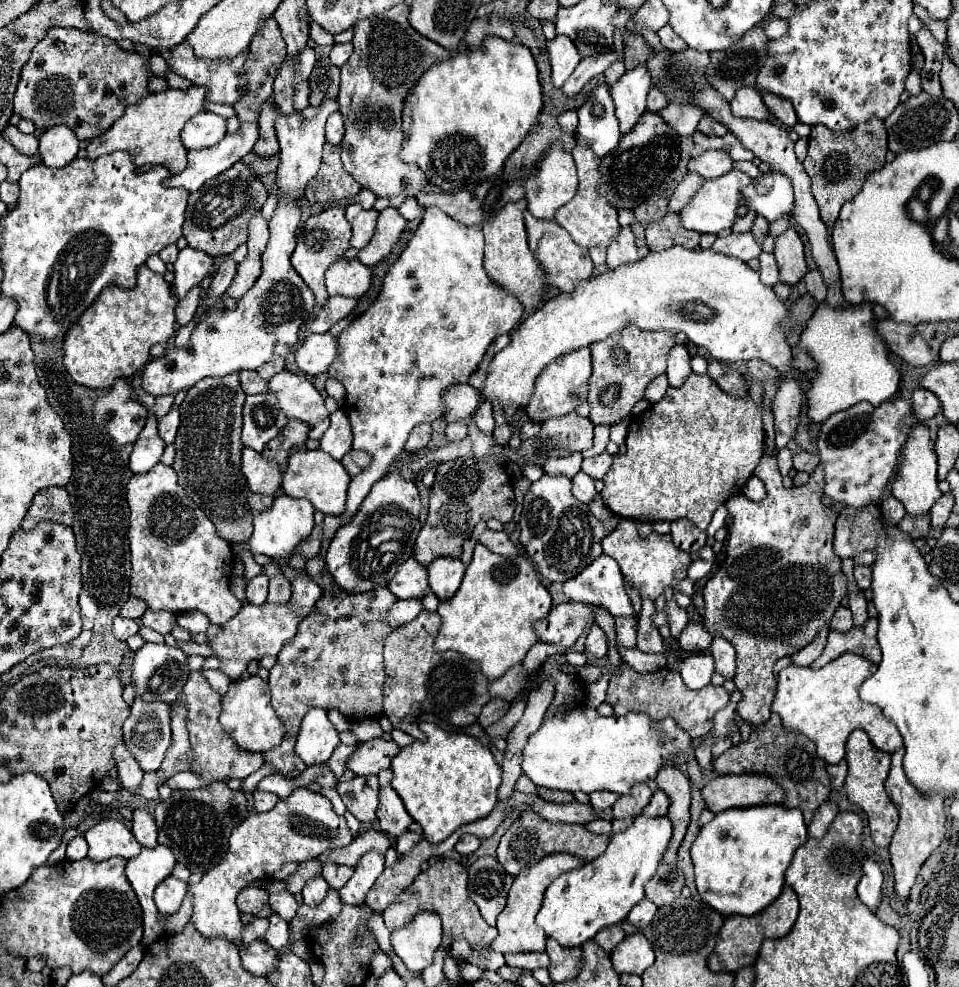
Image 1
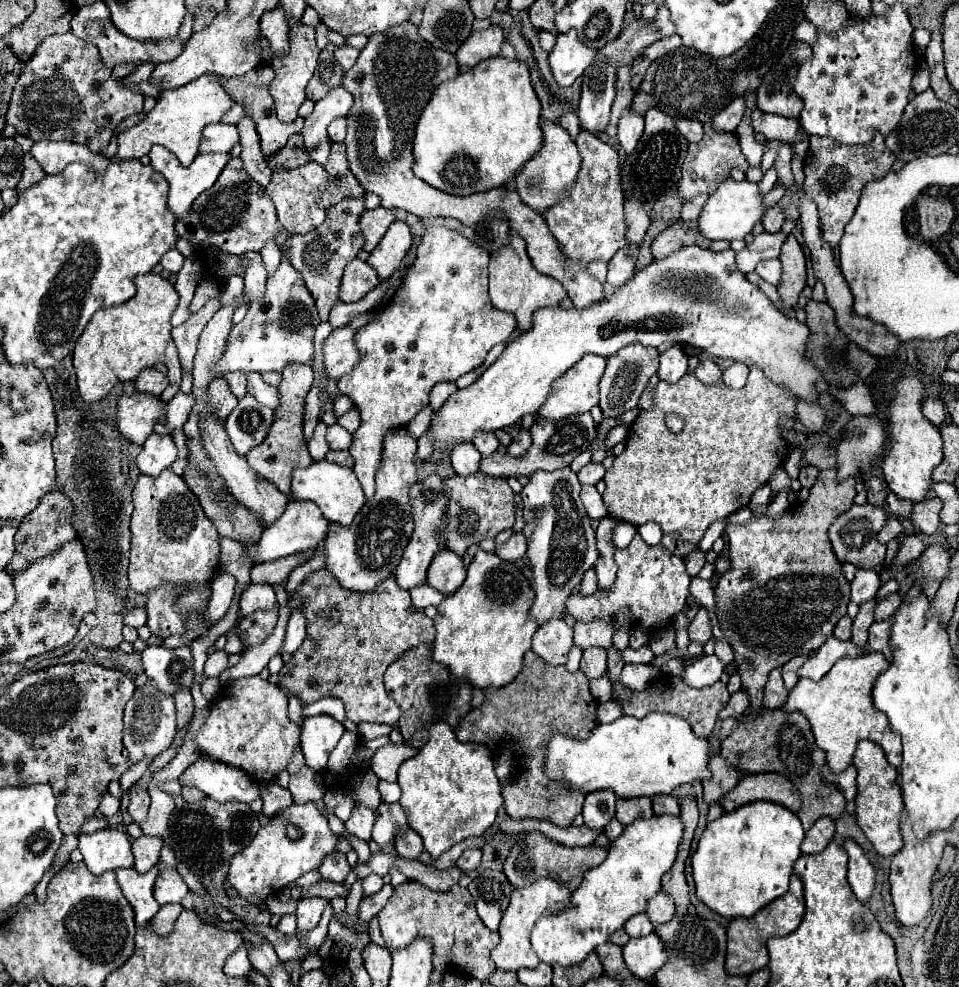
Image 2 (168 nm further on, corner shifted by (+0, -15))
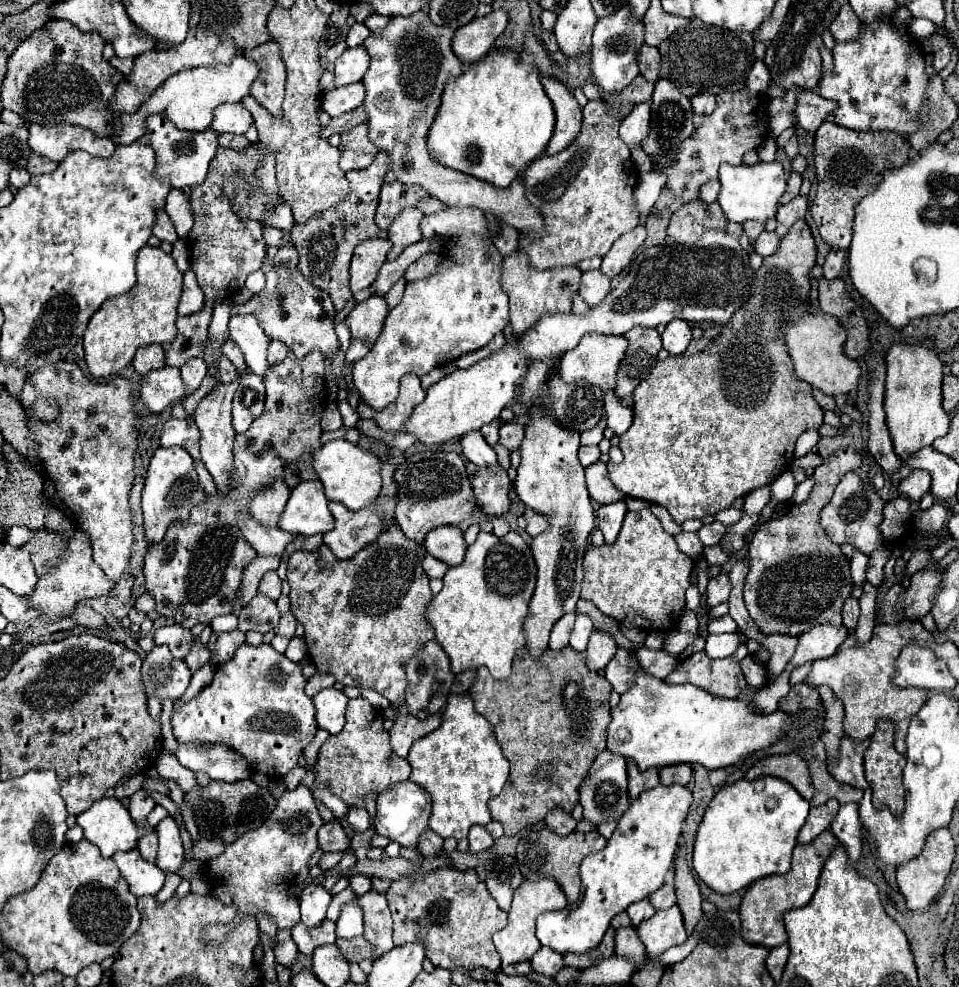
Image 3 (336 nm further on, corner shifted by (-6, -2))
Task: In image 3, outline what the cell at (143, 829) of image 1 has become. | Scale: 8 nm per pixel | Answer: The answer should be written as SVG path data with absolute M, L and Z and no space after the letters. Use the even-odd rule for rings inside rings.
M146 833L140 841L138 841L138 851L146 861L156 861L156 853L158 853L158 835L154 833Z

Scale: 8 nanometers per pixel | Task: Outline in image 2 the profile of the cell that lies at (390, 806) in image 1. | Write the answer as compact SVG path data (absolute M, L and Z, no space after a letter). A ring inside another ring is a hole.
M400 828L400 830L402 830L402 832L394 838L394 848L396 848L396 852L398 852L400 856L404 856L404 858L416 860L416 858L420 856L420 852L424 850L420 836L418 836L414 830L410 830L410 828Z

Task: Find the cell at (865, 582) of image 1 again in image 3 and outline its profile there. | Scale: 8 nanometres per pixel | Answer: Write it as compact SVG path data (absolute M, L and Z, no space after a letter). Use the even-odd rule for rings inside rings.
M854 551L852 559L850 559L850 567L852 567L852 579L856 585L864 585L866 579L864 579L864 573L866 573L866 567L868 567L868 557L860 551Z

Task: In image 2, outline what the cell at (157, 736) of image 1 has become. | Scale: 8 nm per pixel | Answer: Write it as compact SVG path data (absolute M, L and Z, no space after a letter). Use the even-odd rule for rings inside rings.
M146 684L144 688L136 690L132 700L124 708L124 748L130 754L130 766L148 760L152 762L158 758L174 740L176 736L176 710L174 710L174 698L160 696L152 684Z

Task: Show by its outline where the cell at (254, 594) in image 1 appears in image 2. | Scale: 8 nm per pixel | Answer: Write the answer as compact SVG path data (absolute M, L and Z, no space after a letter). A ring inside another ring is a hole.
M250 584L240 598L240 612L242 616L248 616L256 610L268 610L274 608L276 596L270 584Z

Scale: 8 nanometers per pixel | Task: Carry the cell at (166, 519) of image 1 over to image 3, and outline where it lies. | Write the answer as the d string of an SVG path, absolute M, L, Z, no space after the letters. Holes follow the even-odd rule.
M158 447L150 459L142 491L144 529L148 543L162 541L162 535L166 535L166 527L172 521L186 521L190 515L190 507L194 507L194 503L200 503L202 497L204 489L200 487L190 453L186 453L182 447Z

